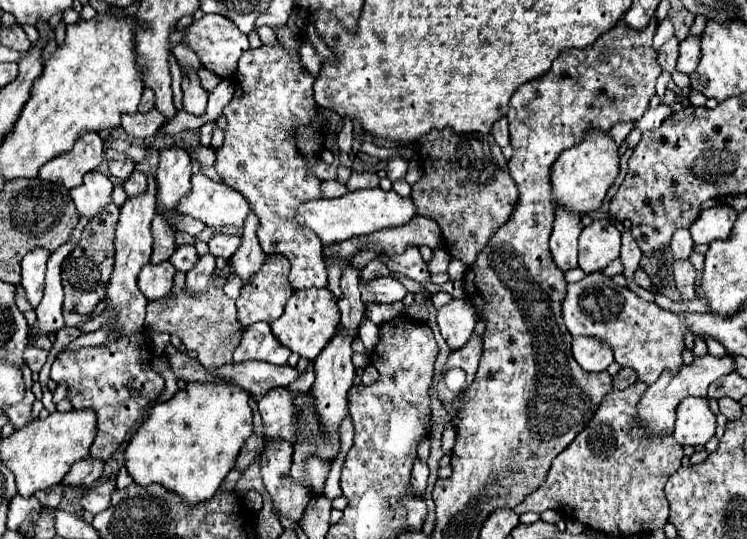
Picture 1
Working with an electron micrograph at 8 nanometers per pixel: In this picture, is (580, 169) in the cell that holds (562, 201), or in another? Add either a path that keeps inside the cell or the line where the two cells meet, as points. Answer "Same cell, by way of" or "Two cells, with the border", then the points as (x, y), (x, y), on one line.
Same cell, by way of (570, 185)

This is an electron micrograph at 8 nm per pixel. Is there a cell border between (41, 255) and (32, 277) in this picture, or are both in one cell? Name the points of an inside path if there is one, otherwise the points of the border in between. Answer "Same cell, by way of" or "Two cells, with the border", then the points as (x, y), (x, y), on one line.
Same cell, by way of (30, 264)

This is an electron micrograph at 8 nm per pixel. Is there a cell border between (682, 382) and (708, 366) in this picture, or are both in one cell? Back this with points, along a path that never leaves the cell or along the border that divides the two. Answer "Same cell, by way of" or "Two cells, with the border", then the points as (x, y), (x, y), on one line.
Same cell, by way of (699, 376)

